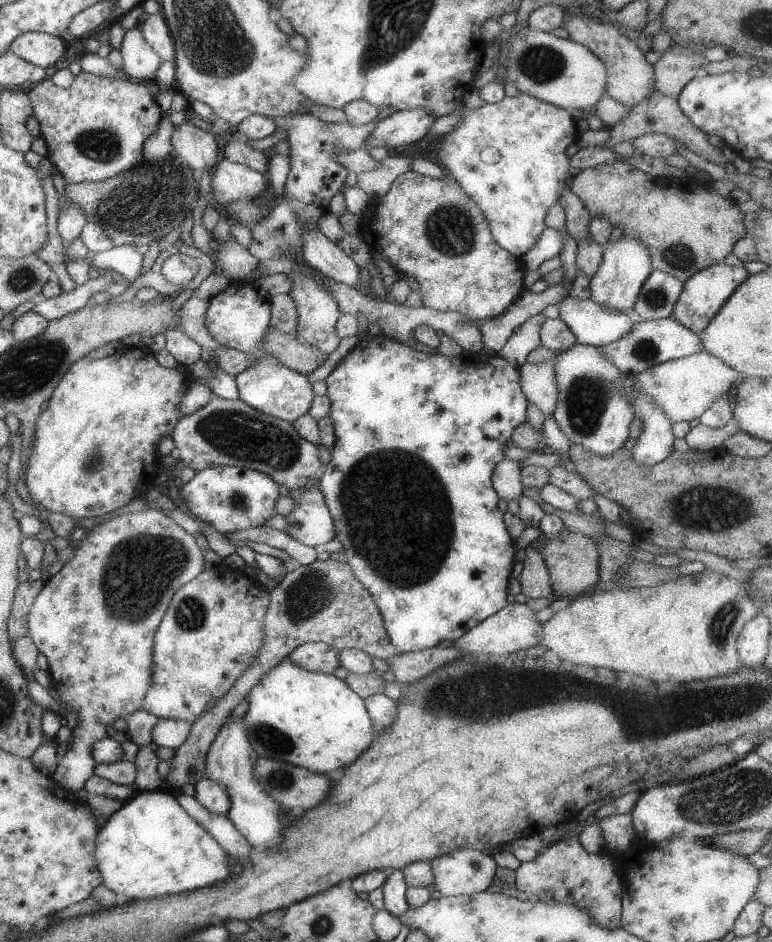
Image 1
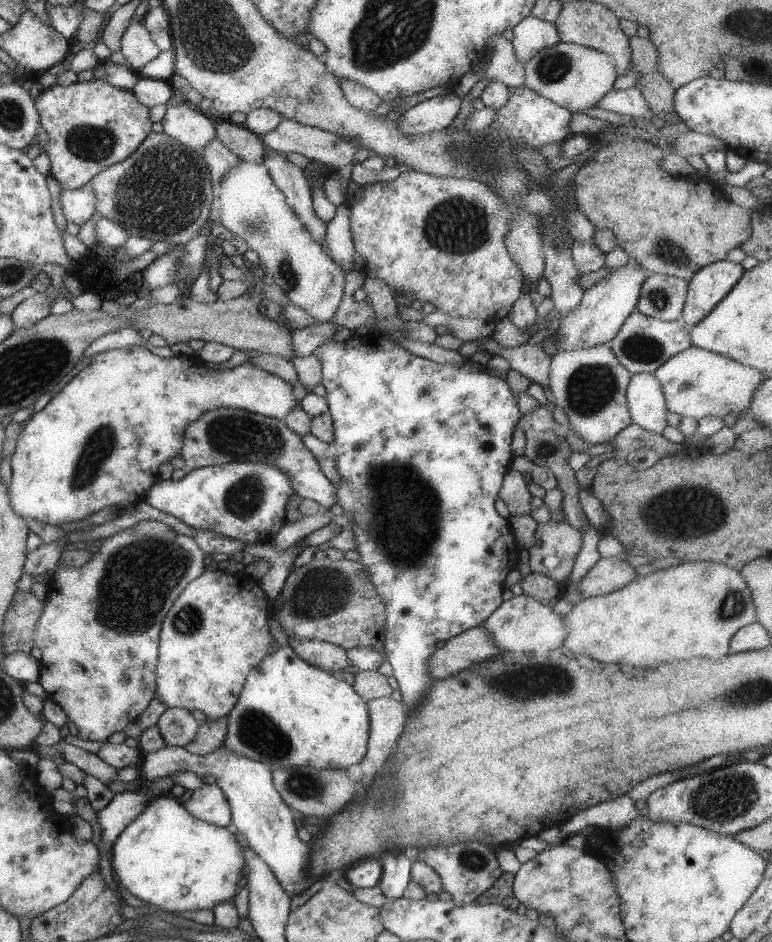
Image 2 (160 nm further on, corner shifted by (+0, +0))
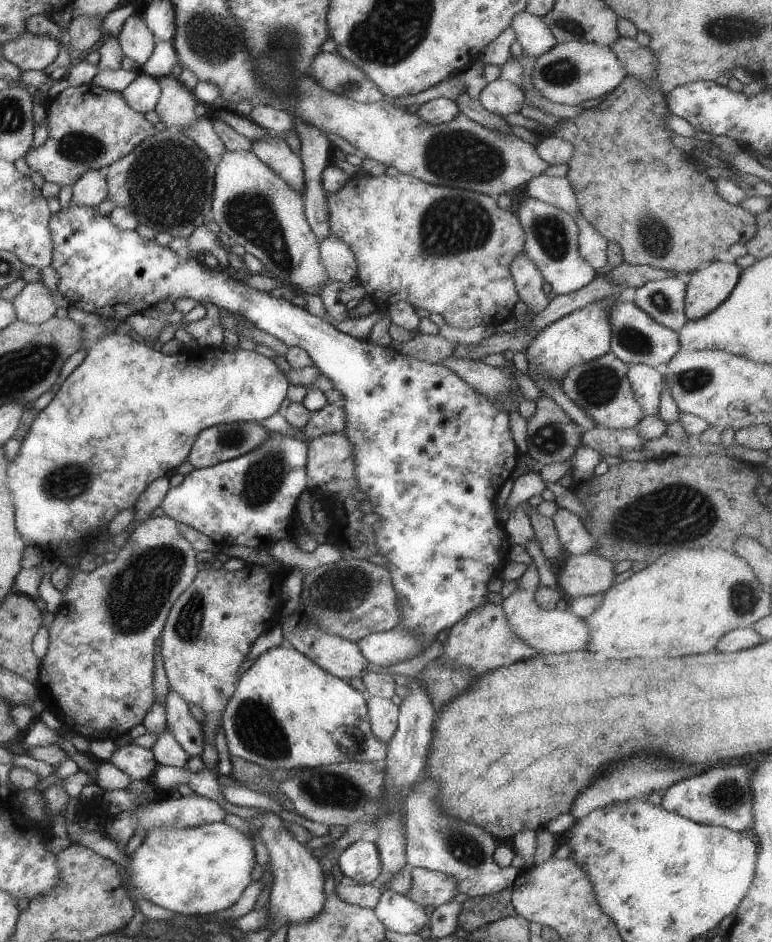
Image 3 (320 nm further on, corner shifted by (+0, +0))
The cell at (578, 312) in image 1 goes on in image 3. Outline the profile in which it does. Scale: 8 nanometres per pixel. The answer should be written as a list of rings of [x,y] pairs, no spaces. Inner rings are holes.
[[[527,197],[519,205],[516,217],[524,230],[524,254],[556,295],[576,291],[597,276],[579,254],[578,226],[571,215],[536,198]]]

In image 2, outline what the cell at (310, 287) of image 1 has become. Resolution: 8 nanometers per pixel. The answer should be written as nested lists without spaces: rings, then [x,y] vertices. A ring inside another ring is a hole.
[[[240,160],[223,174],[214,192],[220,206],[218,222],[258,254],[259,264],[264,266],[269,281],[281,287],[291,303],[308,312],[316,321],[324,323],[331,320],[341,300],[344,272],[326,256],[320,244],[312,239],[309,231],[285,202],[284,194],[272,183],[263,163],[255,164]]]

